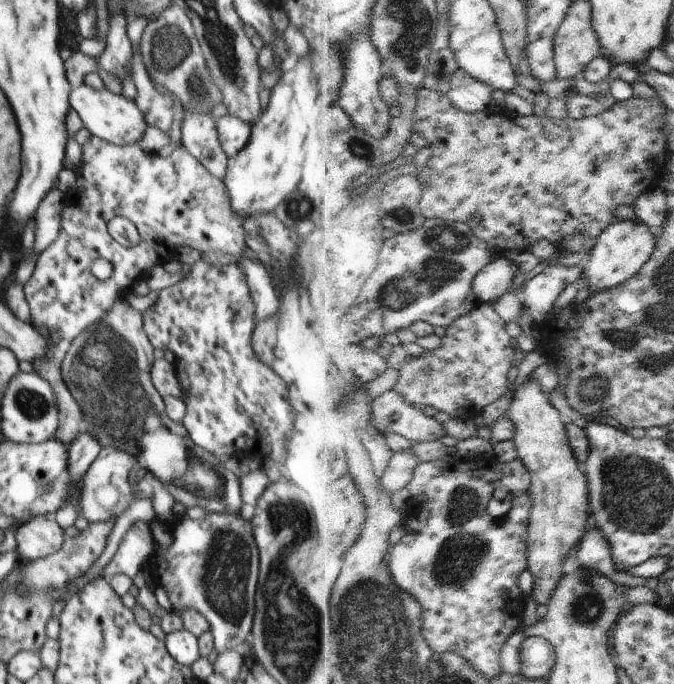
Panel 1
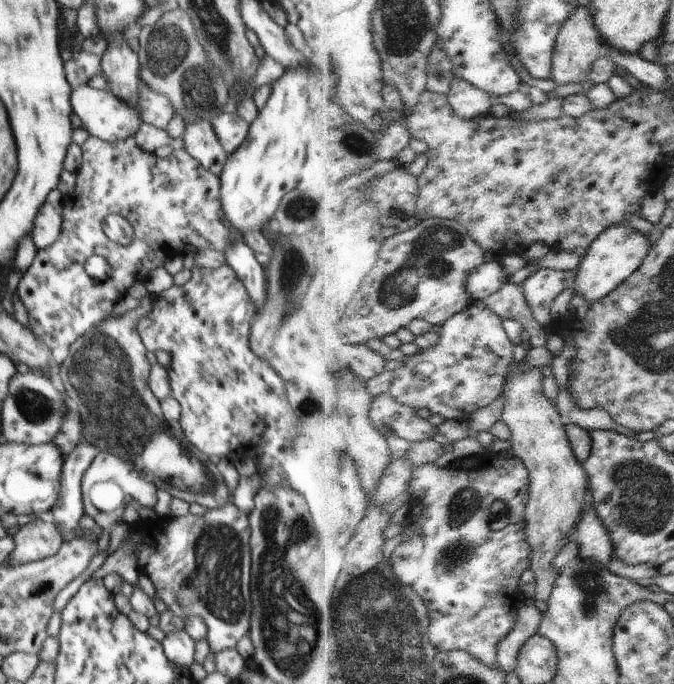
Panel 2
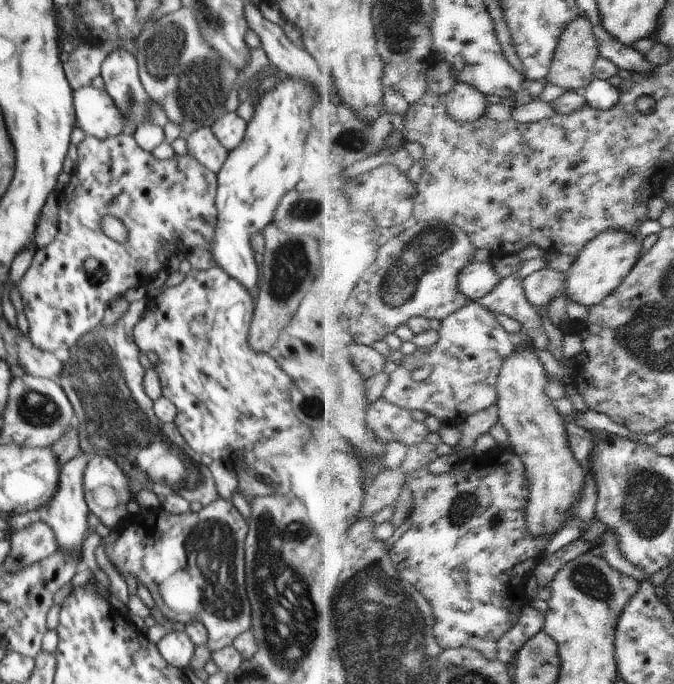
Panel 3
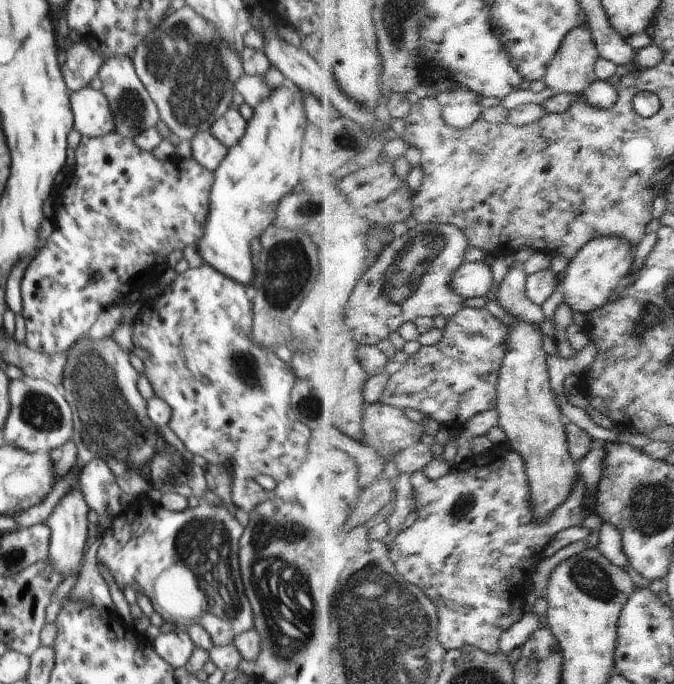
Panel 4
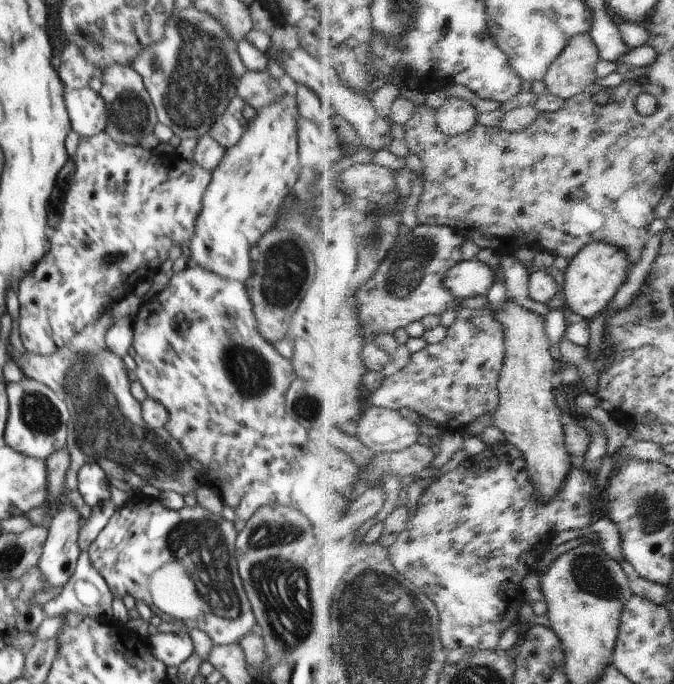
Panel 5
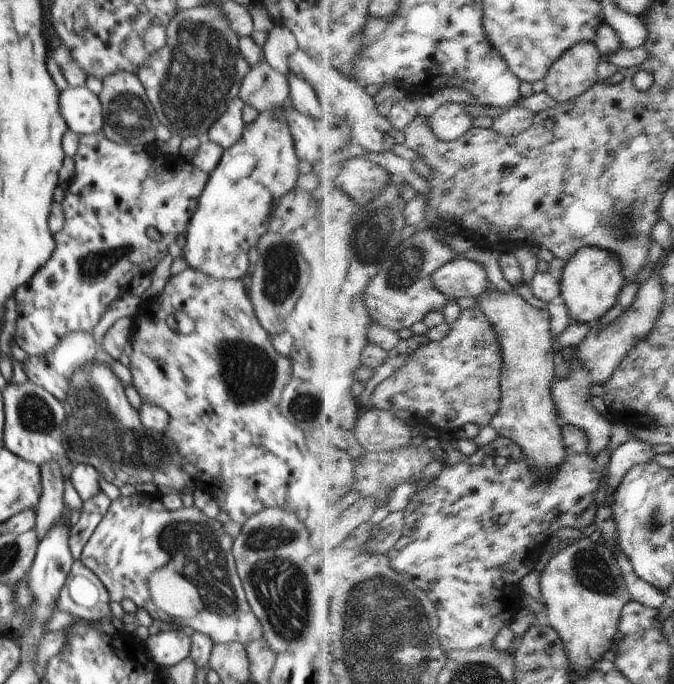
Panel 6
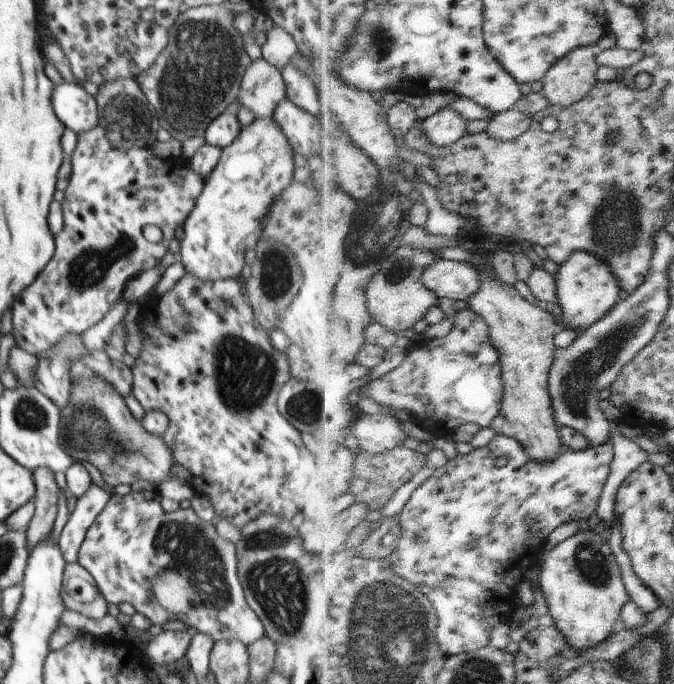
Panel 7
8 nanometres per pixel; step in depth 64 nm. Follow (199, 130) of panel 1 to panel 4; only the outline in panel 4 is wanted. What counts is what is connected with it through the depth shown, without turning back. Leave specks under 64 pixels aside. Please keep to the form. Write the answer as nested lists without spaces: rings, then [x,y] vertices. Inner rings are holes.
[[[208,130],[198,132],[190,141],[193,159],[204,168],[214,172],[224,160],[227,148]]]

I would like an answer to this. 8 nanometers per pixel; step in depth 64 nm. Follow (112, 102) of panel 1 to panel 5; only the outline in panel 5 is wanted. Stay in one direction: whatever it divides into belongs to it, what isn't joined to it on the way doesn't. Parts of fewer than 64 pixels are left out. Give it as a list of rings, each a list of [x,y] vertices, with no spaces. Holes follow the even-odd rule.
[[[92,88],[65,91],[64,102],[70,118],[71,129],[80,137],[91,137],[105,132],[108,110],[104,98]]]

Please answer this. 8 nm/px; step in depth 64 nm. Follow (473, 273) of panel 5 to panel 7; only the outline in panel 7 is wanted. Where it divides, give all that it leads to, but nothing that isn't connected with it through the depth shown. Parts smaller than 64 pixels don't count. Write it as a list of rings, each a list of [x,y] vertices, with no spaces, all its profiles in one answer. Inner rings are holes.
[[[440,258],[422,276],[422,280],[440,298],[467,300],[482,290],[480,268],[472,262]]]

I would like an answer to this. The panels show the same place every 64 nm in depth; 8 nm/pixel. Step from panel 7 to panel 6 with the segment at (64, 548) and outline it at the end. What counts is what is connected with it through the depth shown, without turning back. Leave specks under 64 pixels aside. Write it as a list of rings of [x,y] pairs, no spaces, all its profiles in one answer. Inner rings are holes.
[[[104,491],[98,492],[96,496],[92,496],[90,500],[84,502],[84,506],[82,506],[82,510],[80,510],[80,514],[78,514],[76,524],[70,525],[68,546],[70,546],[70,552],[72,552],[74,561],[81,558],[84,546],[86,546],[88,540],[92,538],[94,530],[98,528],[98,524],[102,522],[102,518],[104,518],[104,514],[108,512],[110,504],[112,504],[112,502]]]

